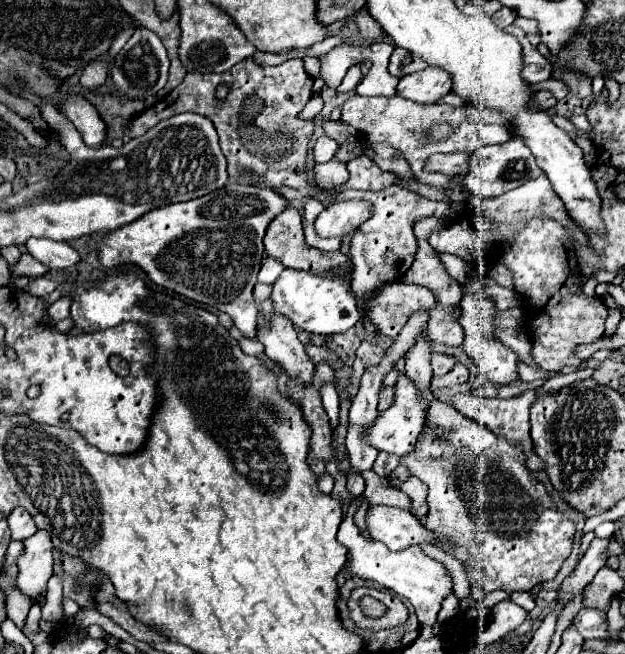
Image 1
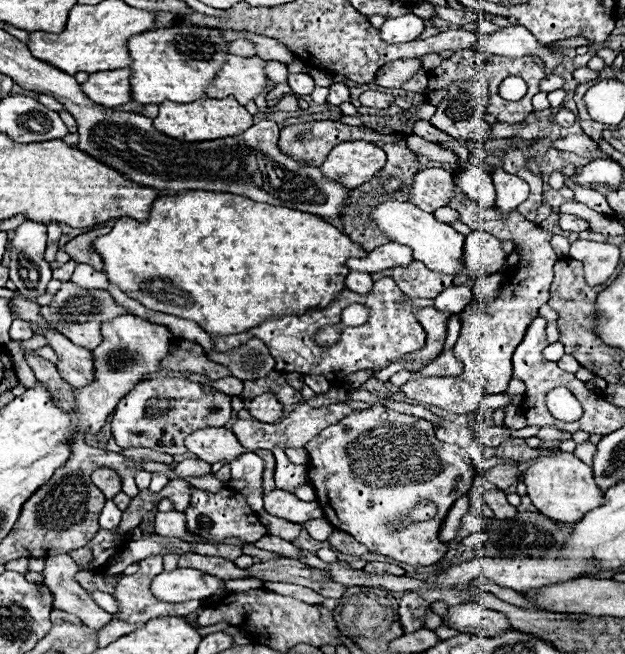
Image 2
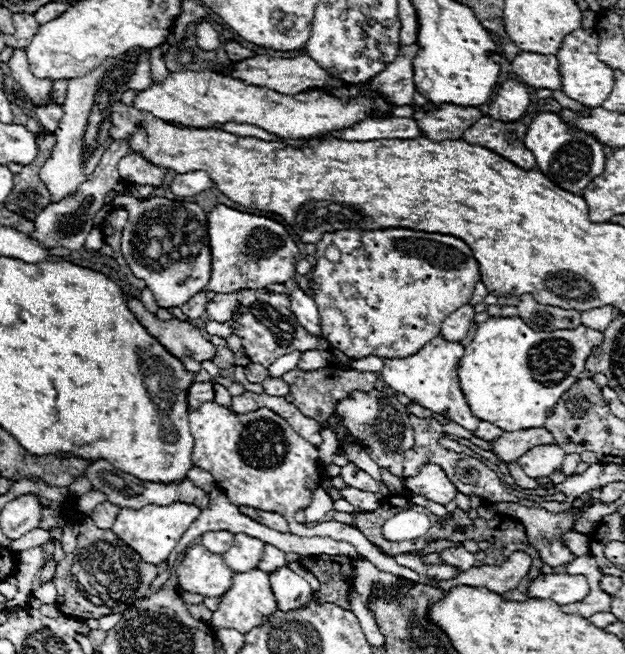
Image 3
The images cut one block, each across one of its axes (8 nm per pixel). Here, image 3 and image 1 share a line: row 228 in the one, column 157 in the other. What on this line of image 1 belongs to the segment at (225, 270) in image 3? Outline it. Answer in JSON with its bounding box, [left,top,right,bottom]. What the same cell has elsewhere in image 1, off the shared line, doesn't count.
[96,182,288,340]

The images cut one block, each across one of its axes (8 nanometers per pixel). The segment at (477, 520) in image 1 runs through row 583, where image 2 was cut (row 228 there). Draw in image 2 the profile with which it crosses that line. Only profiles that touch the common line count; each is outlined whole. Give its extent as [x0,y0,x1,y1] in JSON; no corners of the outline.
[448,166,558,394]

